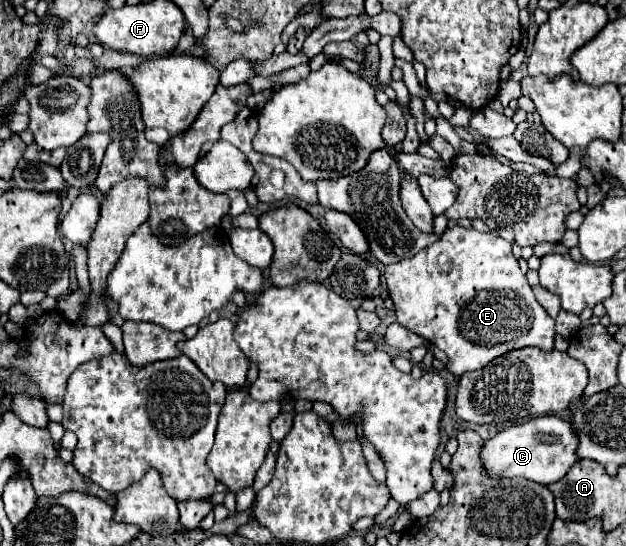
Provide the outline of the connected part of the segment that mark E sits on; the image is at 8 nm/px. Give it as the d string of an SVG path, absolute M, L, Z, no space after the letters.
M474 227L446 229L442 239L420 251L404 263L394 263L384 271L388 295L396 305L398 323L412 333L424 337L428 343L444 351L450 359L448 369L452 375L464 375L468 371L482 369L492 359L520 347L538 347L542 351L554 349L554 319L536 301L526 275L518 267L518 259L512 255L512 243L498 237L494 231L482 233Z

